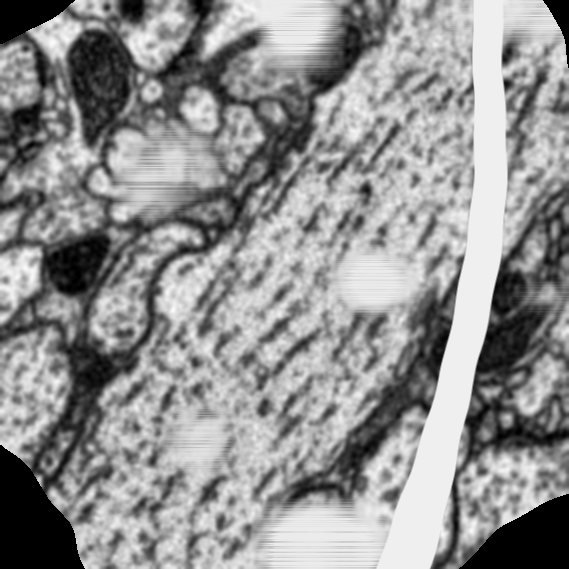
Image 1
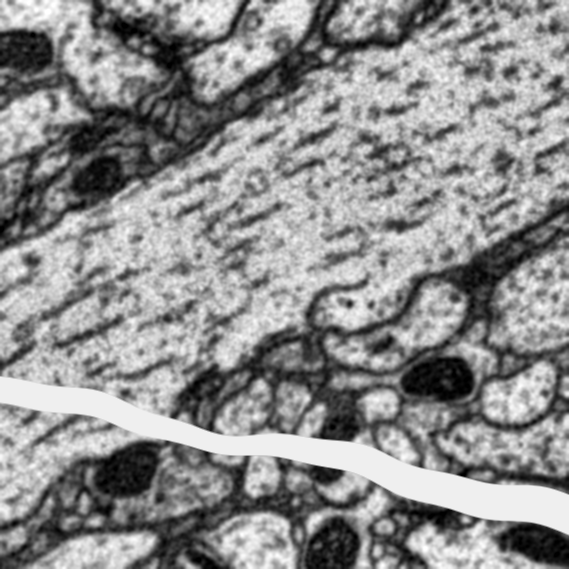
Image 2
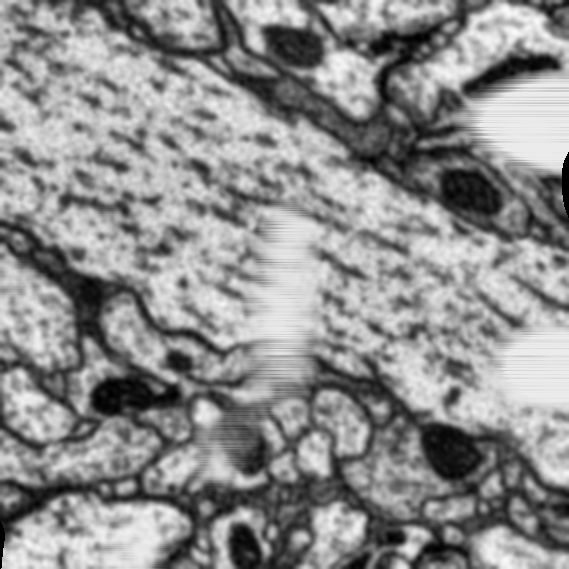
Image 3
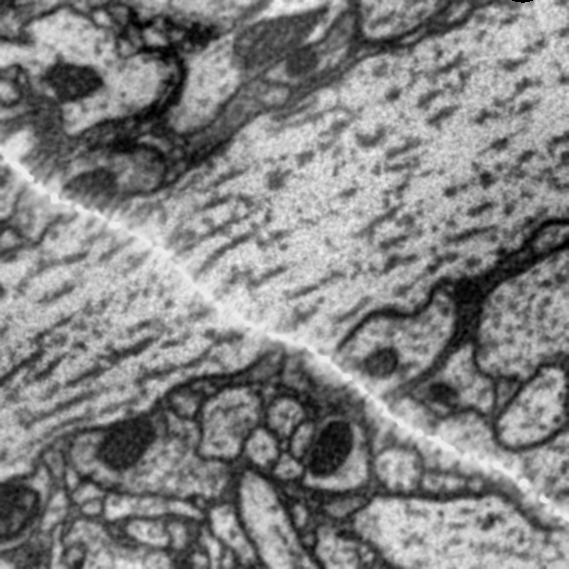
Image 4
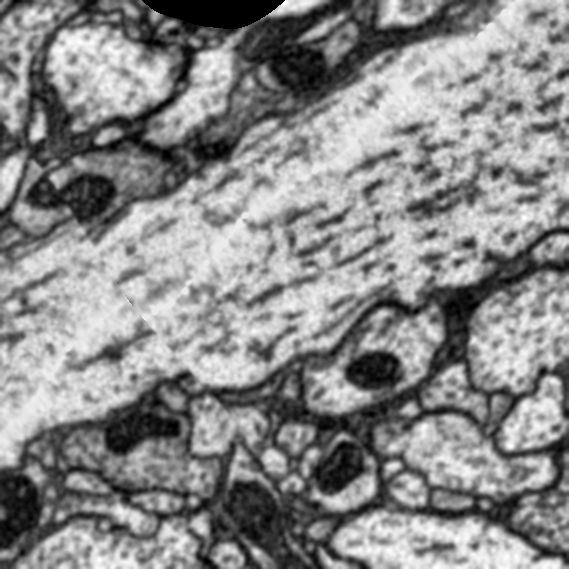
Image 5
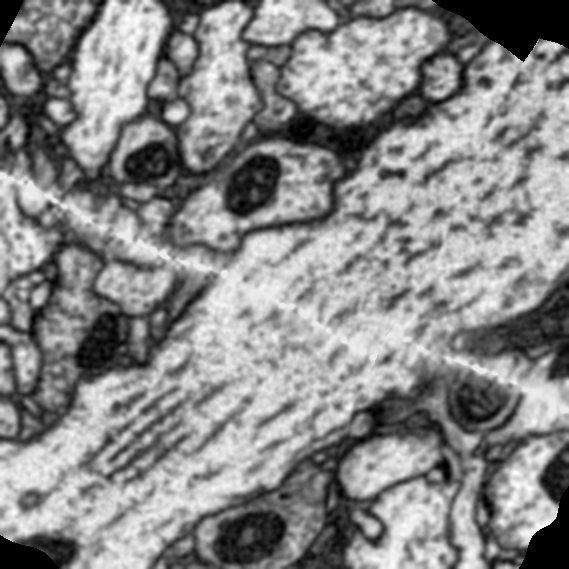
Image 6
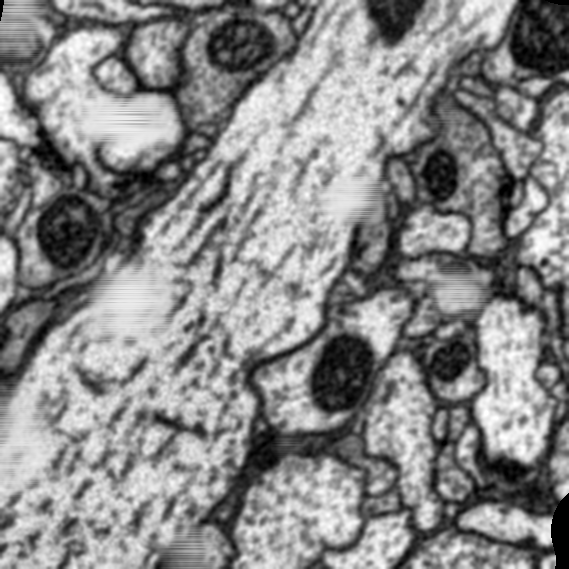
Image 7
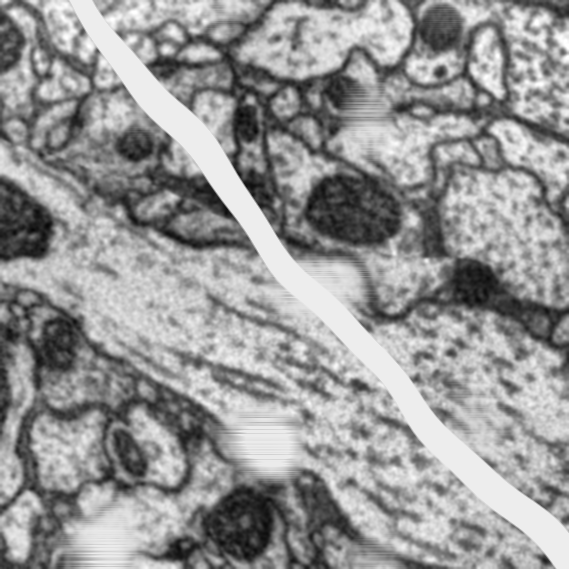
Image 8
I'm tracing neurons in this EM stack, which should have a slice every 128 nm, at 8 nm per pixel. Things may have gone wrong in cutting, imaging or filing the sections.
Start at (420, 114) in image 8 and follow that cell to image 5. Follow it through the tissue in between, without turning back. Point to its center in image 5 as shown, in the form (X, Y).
(390, 467)

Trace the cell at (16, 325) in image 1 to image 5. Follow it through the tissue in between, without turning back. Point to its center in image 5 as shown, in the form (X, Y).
(499, 403)

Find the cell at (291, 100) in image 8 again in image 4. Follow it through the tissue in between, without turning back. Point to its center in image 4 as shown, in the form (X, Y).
(262, 449)

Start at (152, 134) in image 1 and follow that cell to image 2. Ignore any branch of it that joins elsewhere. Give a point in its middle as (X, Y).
(296, 481)

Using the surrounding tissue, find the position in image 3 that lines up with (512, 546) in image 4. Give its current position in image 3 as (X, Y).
(61, 546)

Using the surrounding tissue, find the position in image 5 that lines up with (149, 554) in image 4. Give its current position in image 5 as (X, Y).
(143, 552)

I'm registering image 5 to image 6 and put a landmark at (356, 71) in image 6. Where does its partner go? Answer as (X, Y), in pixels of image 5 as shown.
(520, 332)

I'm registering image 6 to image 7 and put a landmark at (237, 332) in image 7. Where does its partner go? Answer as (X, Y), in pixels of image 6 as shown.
(335, 266)

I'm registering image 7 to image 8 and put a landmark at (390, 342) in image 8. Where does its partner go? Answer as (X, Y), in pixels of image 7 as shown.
(217, 361)

